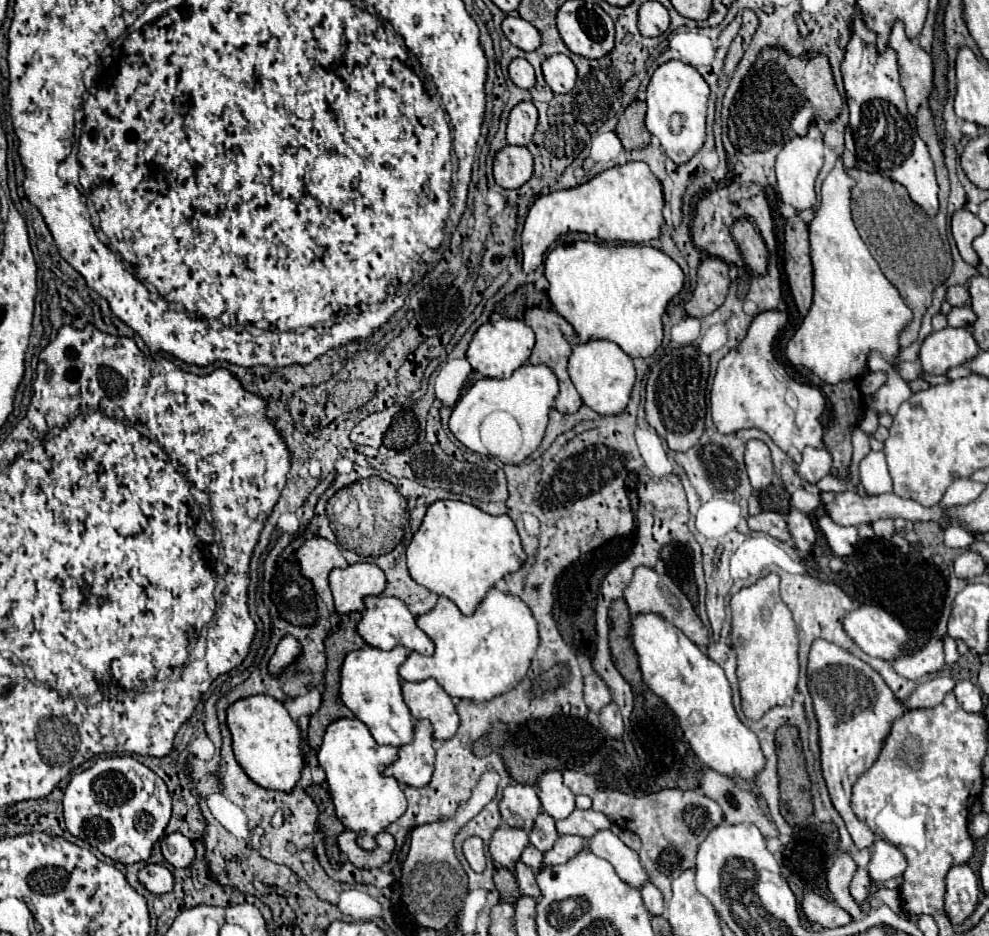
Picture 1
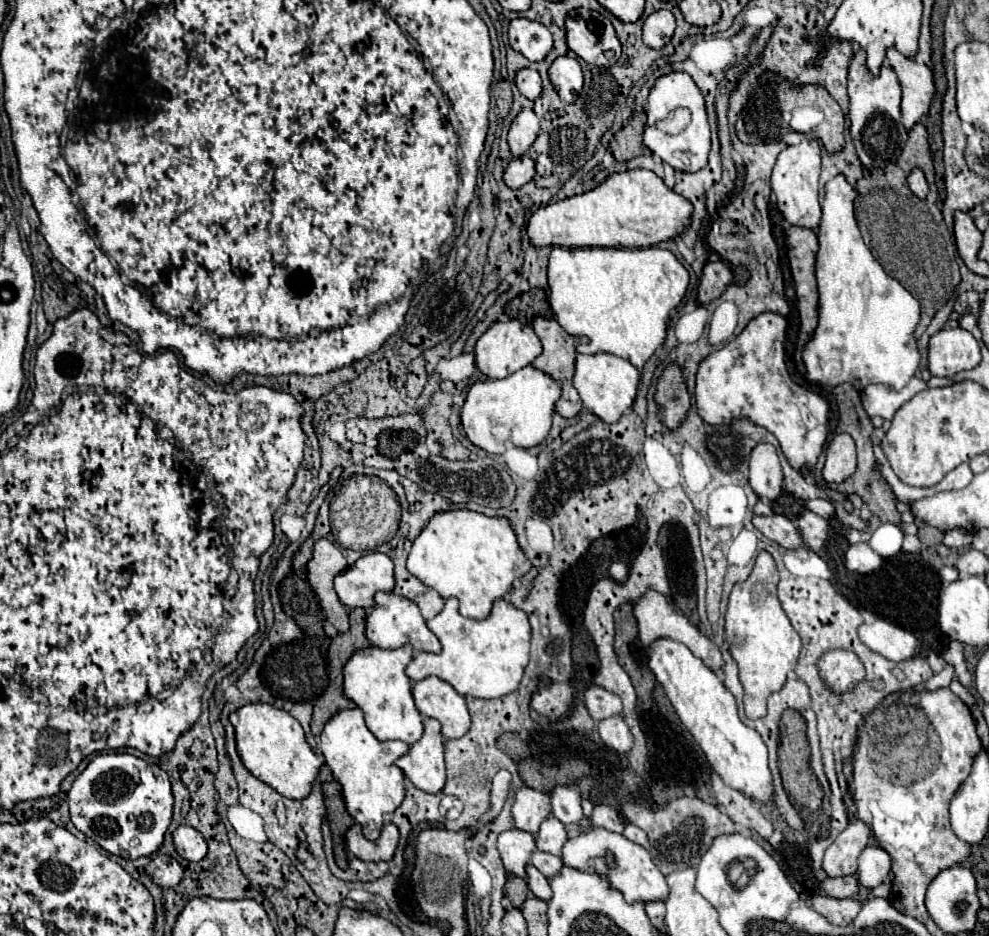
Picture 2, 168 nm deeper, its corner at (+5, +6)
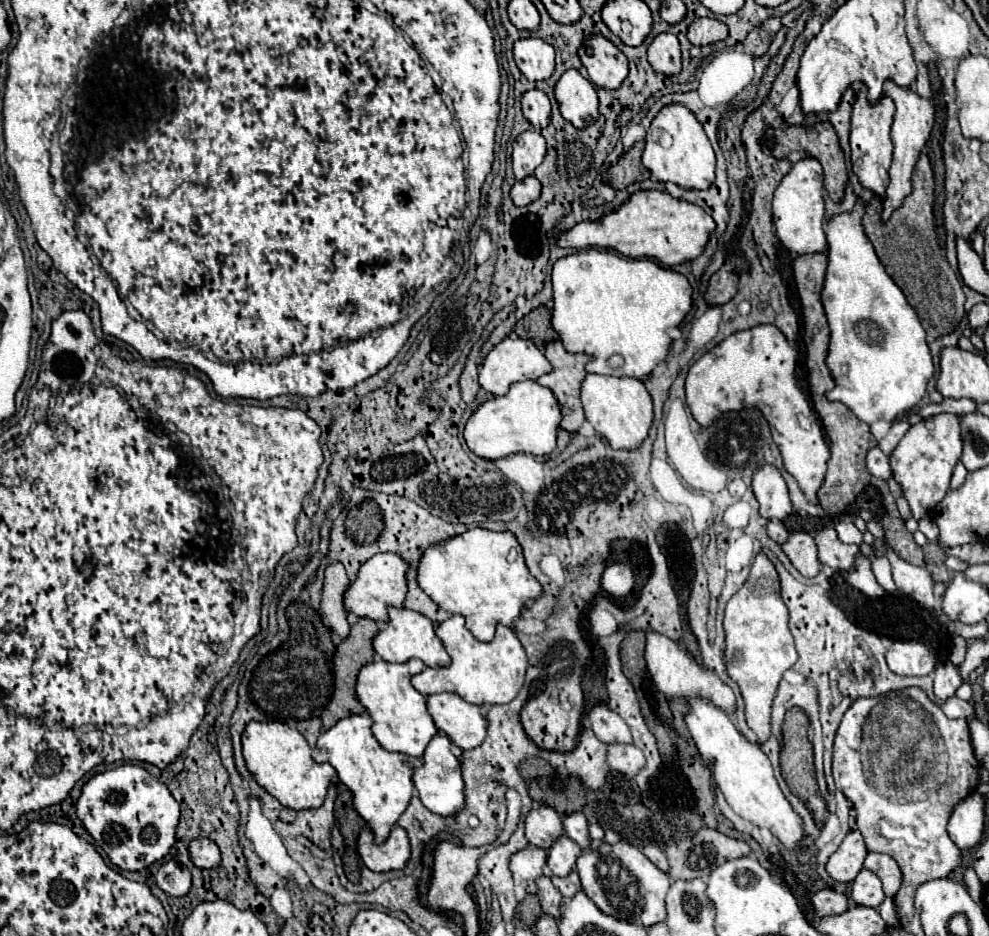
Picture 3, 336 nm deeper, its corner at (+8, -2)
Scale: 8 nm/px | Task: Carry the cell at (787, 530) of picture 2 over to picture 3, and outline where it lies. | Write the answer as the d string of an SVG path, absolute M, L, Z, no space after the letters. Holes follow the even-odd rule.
M790 532L788 540L784 544L780 544L780 548L784 550L784 554L790 558L790 562L794 564L794 568L802 574L802 576L816 576L822 568L822 564L816 558L816 544L812 540L810 534L806 532Z

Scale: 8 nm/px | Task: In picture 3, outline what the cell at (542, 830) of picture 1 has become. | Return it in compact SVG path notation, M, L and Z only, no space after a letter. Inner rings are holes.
M562 834L548 850L548 868L552 874L556 876L566 876L566 872L574 870L576 858L580 856L580 846L576 842L572 842L566 834Z

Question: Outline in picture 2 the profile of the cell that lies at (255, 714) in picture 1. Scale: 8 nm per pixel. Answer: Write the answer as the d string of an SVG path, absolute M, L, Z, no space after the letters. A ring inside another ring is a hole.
M247 704L231 714L231 724L235 726L239 756L255 778L263 780L285 798L303 800L309 796L325 758L311 750L301 724L289 712L273 708L271 704Z

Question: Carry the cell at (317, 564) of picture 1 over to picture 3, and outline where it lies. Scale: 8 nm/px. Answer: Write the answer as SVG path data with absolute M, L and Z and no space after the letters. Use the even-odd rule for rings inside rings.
M332 562L324 570L324 586L320 598L320 614L328 622L334 634L346 638L350 634L350 626L346 622L346 610L342 604L342 594L348 588L348 576L340 562Z

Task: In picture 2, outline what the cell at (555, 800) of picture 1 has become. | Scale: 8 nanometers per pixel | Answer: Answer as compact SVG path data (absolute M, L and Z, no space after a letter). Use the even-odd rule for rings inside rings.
M555 786L551 790L551 804L553 804L553 816L561 820L565 826L579 824L583 820L581 794L571 792L569 786Z

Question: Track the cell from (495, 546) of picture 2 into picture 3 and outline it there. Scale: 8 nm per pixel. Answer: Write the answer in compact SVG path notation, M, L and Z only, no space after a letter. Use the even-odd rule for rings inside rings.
M472 528L428 546L420 556L416 576L420 588L442 610L462 614L466 628L482 642L494 638L498 622L512 628L512 620L520 616L524 602L542 592L542 586L524 564L516 536L512 532L492 532L486 528Z

